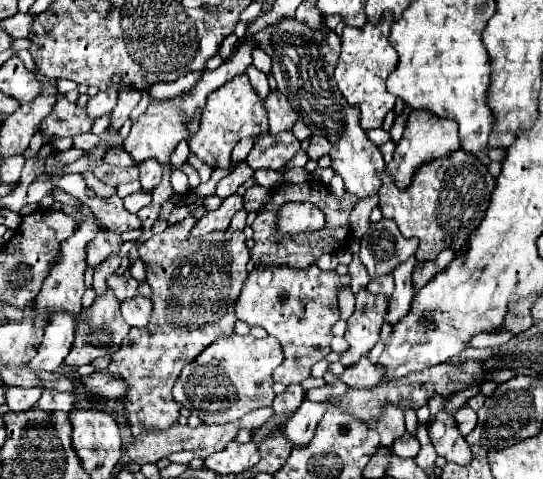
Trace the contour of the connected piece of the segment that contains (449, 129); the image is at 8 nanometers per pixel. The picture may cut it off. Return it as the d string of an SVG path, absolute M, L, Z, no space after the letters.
M415 110L409 114L407 122L405 122L405 132L403 138L399 140L393 160L385 166L385 172L391 176L391 180L397 184L399 190L405 190L411 180L413 174L427 162L433 162L445 154L451 154L459 150L459 136L457 136L457 124L453 124L447 118L439 118L435 114L423 112L423 110Z

